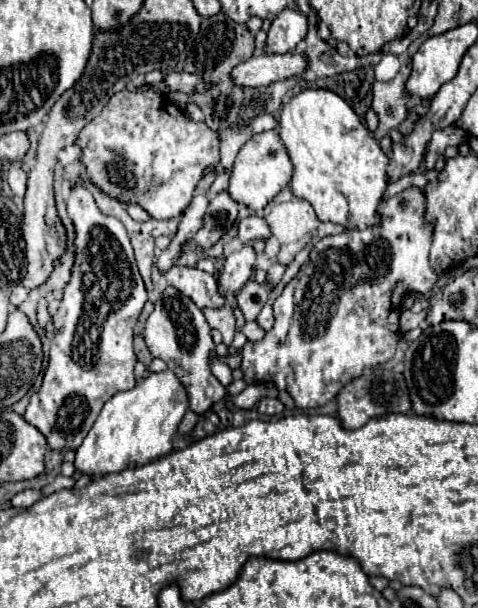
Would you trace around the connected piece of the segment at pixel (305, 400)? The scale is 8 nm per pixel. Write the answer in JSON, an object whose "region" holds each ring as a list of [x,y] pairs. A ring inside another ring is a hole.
{"region":[[[407,188],[407,190],[403,190],[403,192],[401,192],[401,194],[397,194],[397,196],[391,196],[391,198],[389,198],[389,200],[385,200],[385,202],[383,202],[383,206],[381,206],[381,210],[379,210],[379,214],[381,214],[381,218],[383,218],[383,222],[381,222],[381,224],[377,224],[377,226],[371,226],[371,228],[367,228],[367,230],[345,230],[345,232],[341,232],[341,234],[337,234],[337,236],[327,236],[327,238],[321,238],[321,240],[319,240],[319,242],[317,242],[317,244],[315,244],[315,246],[313,246],[313,250],[311,250],[311,254],[309,254],[309,260],[307,260],[307,262],[305,262],[305,266],[303,266],[303,269],[301,269],[301,270],[300,270],[300,272],[299,272],[299,273],[298,273],[298,275],[297,275],[297,276],[296,276],[296,277],[295,277],[295,278],[294,278],[294,279],[293,279],[293,280],[291,280],[291,282],[289,282],[289,284],[287,284],[287,286],[285,286],[285,288],[283,288],[283,292],[281,292],[281,294],[279,294],[279,296],[277,296],[277,298],[275,298],[275,302],[273,302],[273,310],[275,310],[275,326],[273,326],[273,328],[271,328],[271,330],[269,330],[269,332],[265,332],[265,336],[263,336],[263,338],[261,338],[261,340],[257,340],[257,342],[251,342],[251,340],[247,340],[247,344],[245,344],[245,346],[243,346],[243,348],[241,348],[241,350],[239,350],[239,356],[241,356],[241,372],[243,372],[243,380],[245,380],[245,382],[247,382],[247,384],[257,384],[257,382],[265,382],[265,384],[267,384],[267,382],[269,382],[269,384],[275,384],[275,386],[277,386],[277,388],[279,388],[279,390],[287,390],[287,392],[289,392],[289,394],[291,394],[291,398],[293,398],[293,400],[295,400],[295,404],[297,404],[297,408],[301,408],[301,410],[307,410],[307,408],[319,408],[319,406],[323,406],[323,404],[327,404],[327,402],[329,402],[329,400],[333,400],[333,398],[335,398],[335,396],[337,396],[337,392],[339,392],[339,390],[341,390],[341,388],[343,388],[343,386],[345,386],[345,384],[347,384],[347,382],[351,382],[351,380],[353,380],[353,378],[357,378],[357,376],[361,376],[361,372],[363,372],[363,370],[367,370],[367,368],[375,368],[375,366],[377,366],[377,364],[385,364],[385,362],[387,362],[387,360],[391,360],[391,358],[393,358],[393,354],[395,354],[395,348],[397,348],[397,342],[399,342],[399,322],[397,322],[397,312],[399,312],[399,304],[401,304],[401,298],[403,298],[403,294],[405,294],[405,292],[407,292],[407,290],[409,290],[409,292],[421,292],[421,294],[425,294],[425,292],[429,292],[429,290],[431,290],[431,288],[433,288],[433,284],[435,284],[435,282],[437,282],[437,274],[435,274],[435,272],[433,272],[433,270],[431,270],[431,266],[429,266],[429,246],[431,246],[431,228],[429,228],[429,226],[427,226],[427,224],[425,224],[425,196],[423,196],[423,190],[419,190],[419,188]],[[302,275],[303,275],[303,280],[305,280],[305,282],[303,282],[303,284],[301,284],[301,282],[299,282],[299,286],[297,286],[297,283],[298,283],[298,281],[299,281],[299,279],[300,279],[300,277],[301,277],[301,276],[302,276]],[[287,328],[289,328],[289,340],[287,340],[287,342],[289,342],[289,356],[291,356],[291,366],[293,366],[293,368],[291,368],[291,366],[287,366],[287,364],[285,364],[285,360],[281,360],[281,358],[279,358],[279,356],[281,356],[281,352],[283,352],[283,350],[285,350],[285,338],[287,338]]]}

